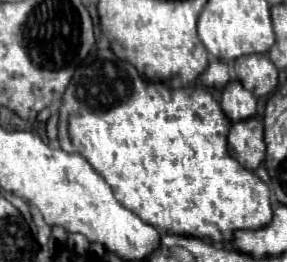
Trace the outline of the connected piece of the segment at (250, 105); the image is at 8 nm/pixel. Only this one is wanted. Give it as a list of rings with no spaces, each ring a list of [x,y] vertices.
[[[230,82],[224,88],[220,104],[222,104],[224,114],[228,114],[228,118],[232,122],[248,120],[256,114],[256,96],[248,90],[244,90],[244,86],[240,86],[240,82]]]

